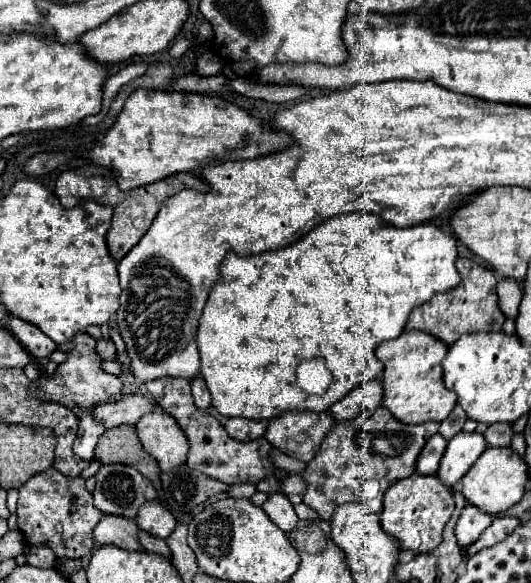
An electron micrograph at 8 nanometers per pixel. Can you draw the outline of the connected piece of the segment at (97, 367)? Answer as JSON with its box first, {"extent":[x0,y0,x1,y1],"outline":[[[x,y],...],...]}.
{"extent":[29,333,123,409],"outline":[[[81,333],[81,335],[73,337],[73,343],[75,343],[75,347],[73,347],[73,351],[69,351],[69,359],[63,365],[57,367],[55,375],[31,383],[29,391],[37,393],[37,397],[41,397],[43,401],[45,399],[61,401],[61,405],[65,405],[69,409],[75,409],[75,407],[95,409],[99,403],[115,401],[117,397],[121,397],[123,383],[119,381],[119,377],[117,375],[109,375],[109,373],[105,373],[101,369],[101,361],[103,359],[97,357],[97,351],[95,351],[97,339],[93,339],[87,333]]]}

